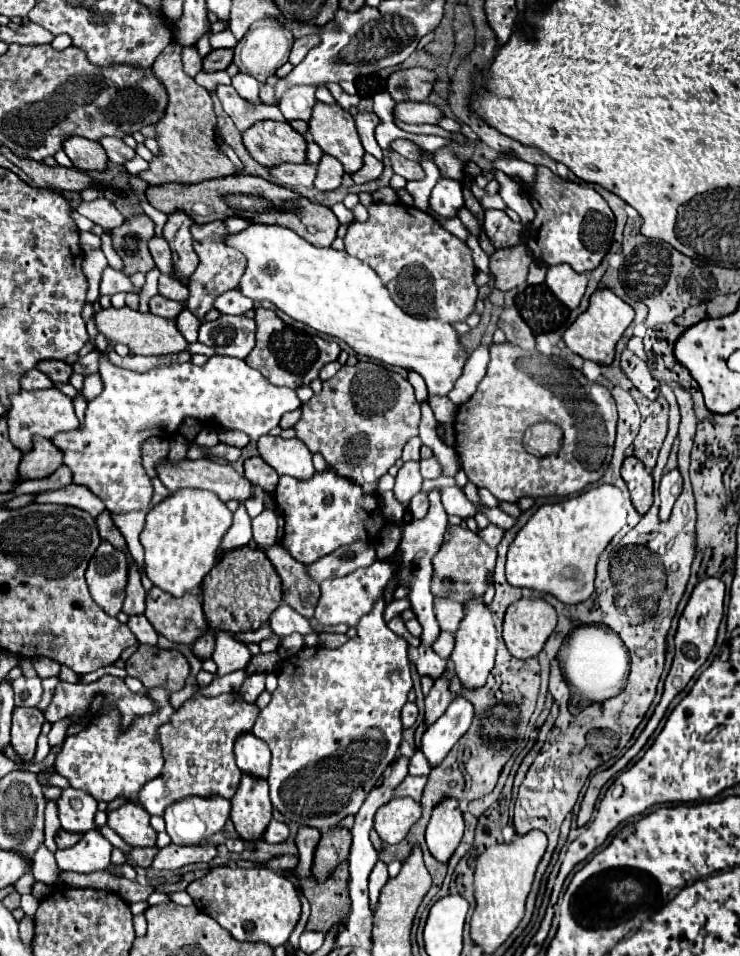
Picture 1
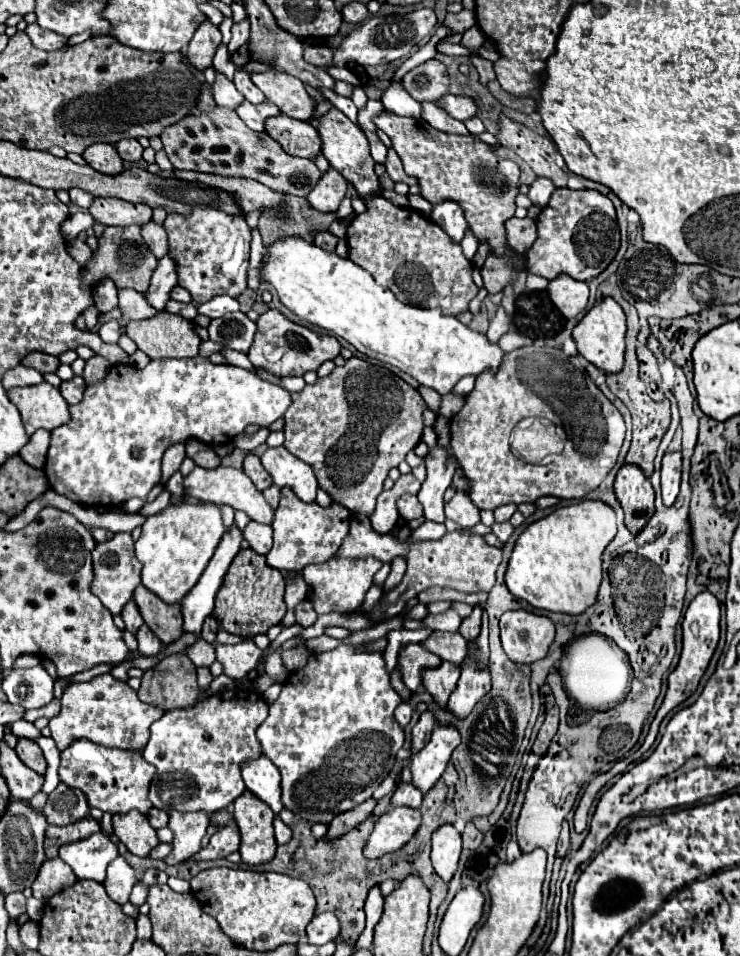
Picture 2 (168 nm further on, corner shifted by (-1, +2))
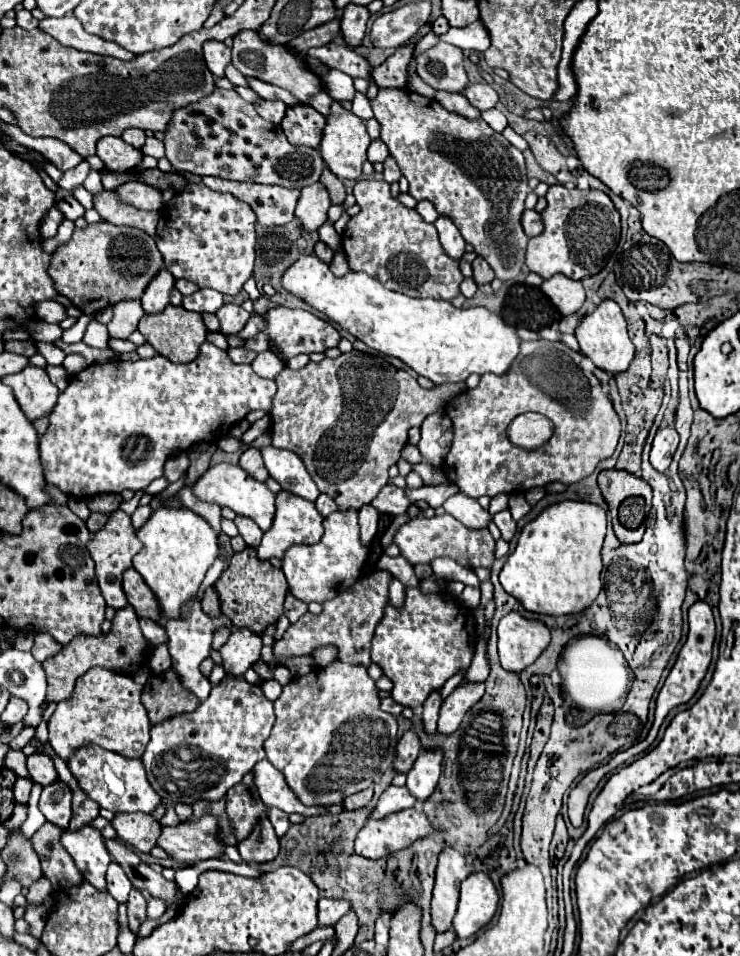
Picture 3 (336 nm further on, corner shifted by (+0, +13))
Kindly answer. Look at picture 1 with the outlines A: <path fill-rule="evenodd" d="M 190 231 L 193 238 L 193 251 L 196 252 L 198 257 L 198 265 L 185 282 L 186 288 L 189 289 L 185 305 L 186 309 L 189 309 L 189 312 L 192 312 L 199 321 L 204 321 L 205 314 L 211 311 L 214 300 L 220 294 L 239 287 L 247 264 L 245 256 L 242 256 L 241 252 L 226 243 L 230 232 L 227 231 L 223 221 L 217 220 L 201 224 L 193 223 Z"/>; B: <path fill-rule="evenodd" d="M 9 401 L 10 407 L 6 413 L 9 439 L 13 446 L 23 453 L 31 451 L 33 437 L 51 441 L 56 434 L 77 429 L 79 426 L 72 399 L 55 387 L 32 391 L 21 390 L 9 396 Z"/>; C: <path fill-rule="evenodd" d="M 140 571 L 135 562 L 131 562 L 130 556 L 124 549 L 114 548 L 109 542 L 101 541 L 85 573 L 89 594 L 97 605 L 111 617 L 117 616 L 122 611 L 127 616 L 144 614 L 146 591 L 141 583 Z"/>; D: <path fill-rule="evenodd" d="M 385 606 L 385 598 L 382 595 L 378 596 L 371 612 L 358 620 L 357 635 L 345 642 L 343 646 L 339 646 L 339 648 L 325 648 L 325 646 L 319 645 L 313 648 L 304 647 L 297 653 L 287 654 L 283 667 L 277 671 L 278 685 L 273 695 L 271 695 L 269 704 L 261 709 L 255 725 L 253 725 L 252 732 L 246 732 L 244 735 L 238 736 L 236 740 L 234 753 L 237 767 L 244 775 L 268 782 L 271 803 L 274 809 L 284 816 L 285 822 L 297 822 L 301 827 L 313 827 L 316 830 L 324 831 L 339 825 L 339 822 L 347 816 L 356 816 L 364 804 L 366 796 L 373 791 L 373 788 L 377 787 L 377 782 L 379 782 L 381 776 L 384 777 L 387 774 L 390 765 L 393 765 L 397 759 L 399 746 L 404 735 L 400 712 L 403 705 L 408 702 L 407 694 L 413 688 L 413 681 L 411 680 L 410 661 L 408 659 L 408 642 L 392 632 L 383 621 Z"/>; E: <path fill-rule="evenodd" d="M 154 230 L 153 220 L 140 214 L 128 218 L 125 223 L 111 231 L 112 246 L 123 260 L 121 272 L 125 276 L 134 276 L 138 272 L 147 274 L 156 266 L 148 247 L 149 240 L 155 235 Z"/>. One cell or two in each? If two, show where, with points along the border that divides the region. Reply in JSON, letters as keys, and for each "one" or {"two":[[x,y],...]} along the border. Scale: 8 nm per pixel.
{"A":"one","B":"one","C":{"two":[[131,562],[127,573],[125,596],[121,606],[122,610]]},"D":{"two":[[251,733],[265,742],[271,754],[266,780]]},"E":"one"}

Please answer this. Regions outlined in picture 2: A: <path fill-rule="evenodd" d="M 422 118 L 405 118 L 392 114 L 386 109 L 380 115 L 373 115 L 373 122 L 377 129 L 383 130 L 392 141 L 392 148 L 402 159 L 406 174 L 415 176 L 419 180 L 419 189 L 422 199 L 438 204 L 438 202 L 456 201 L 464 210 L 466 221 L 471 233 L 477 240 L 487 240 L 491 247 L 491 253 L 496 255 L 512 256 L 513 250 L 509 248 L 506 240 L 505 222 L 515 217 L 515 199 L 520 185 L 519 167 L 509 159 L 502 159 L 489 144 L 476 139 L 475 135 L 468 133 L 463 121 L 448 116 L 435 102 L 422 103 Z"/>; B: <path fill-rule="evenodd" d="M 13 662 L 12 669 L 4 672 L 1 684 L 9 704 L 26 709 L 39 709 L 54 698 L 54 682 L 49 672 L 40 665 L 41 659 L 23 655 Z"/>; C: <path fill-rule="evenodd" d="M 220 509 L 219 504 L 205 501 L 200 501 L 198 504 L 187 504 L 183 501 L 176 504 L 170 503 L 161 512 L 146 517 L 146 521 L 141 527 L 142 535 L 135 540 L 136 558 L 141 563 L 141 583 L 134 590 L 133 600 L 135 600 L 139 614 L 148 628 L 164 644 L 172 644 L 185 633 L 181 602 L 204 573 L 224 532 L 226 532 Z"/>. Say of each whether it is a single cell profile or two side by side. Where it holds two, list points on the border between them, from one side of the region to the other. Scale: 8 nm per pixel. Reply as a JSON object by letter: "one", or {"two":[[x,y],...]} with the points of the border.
{"A":{"two":[[421,119],[441,131],[456,134],[467,133]]},"B":{"two":[[39,665],[25,667],[12,669]]},"C":{"two":[[141,583],[167,603],[180,603]]}}

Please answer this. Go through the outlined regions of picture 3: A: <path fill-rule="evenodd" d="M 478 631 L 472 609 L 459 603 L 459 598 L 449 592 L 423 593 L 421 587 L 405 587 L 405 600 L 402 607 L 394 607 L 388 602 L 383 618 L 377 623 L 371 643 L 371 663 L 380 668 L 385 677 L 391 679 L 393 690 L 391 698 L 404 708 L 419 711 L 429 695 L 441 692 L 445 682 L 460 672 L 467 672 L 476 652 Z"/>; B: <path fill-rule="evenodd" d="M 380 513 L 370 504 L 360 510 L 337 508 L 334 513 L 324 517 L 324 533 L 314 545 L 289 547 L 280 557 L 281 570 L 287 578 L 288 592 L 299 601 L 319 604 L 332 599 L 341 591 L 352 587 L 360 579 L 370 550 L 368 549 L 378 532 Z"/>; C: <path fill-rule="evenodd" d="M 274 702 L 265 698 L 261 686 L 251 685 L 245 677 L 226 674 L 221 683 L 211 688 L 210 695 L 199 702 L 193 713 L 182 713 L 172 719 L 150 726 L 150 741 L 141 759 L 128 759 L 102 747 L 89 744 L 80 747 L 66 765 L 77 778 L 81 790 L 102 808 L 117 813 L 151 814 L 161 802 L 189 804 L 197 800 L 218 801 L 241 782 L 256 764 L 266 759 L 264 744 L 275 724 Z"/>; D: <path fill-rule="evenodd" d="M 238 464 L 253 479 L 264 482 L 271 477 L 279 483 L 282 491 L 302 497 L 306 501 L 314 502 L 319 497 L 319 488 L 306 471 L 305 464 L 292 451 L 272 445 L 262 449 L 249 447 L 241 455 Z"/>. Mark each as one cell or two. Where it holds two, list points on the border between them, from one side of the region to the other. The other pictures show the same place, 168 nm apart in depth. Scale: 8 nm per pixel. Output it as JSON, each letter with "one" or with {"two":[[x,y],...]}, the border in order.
{"A":"one","B":{"two":[[358,510],[359,540],[368,547]]},"C":{"two":[[141,759],[146,780],[162,801]]},"D":{"two":[[260,449],[264,466],[270,476]]}}

